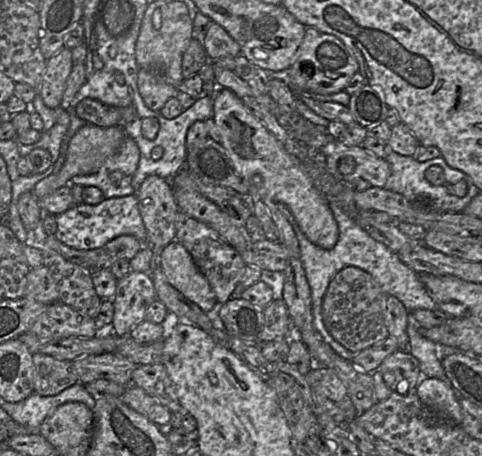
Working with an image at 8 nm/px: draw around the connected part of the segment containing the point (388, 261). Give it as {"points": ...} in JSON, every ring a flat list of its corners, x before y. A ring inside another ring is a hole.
{"points":[[331,190,329,194,326,194,326,198,339,229,339,239,336,245,330,250,322,249,307,239,290,209,285,204,276,202,276,207,291,224,299,243,301,260,311,290,312,313,315,329,321,334,323,340,339,356,351,361,355,359,357,353,348,350,331,336,325,327,322,316,323,301,329,284,342,269,353,266,369,273,386,294,398,298,409,312,416,309,432,310,437,308,437,305,427,293,424,285,419,279,419,275,400,260,397,252,392,251,381,242,376,241,369,236,363,228,361,228,338,206,334,196,335,195,331,193]]}

